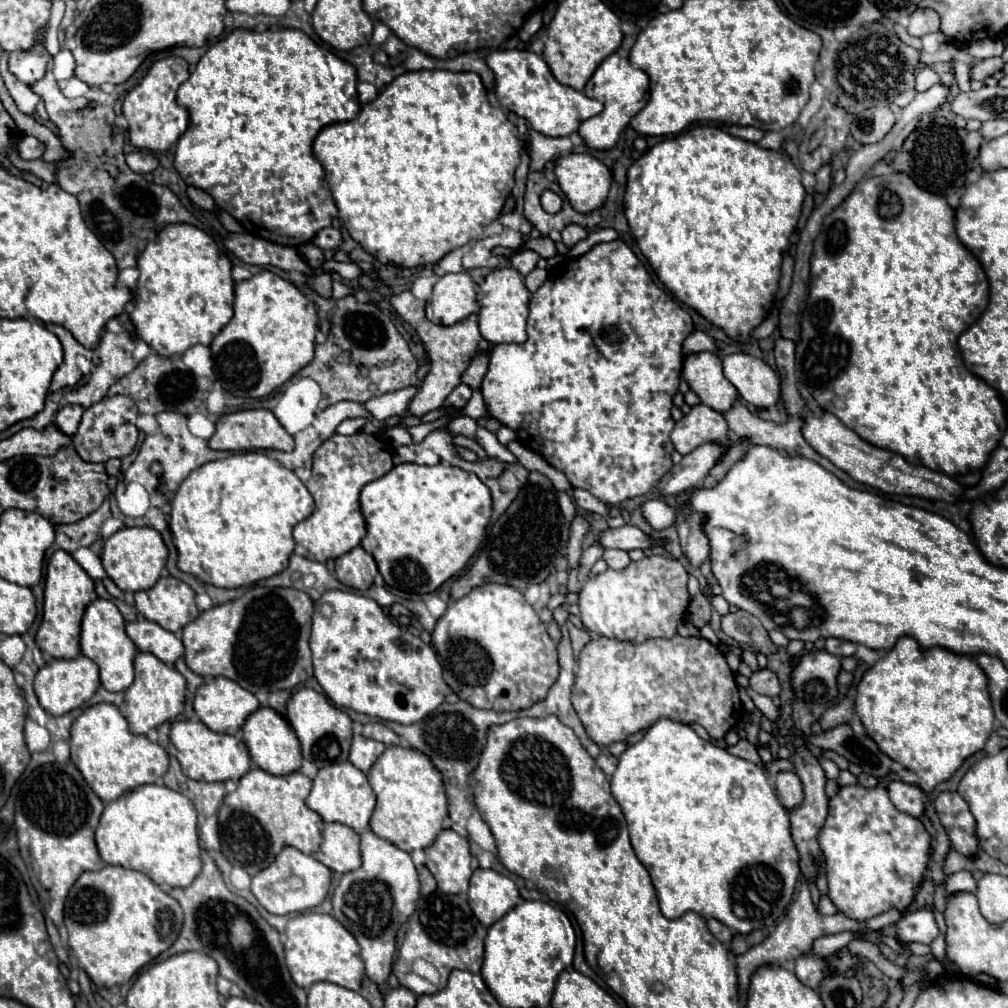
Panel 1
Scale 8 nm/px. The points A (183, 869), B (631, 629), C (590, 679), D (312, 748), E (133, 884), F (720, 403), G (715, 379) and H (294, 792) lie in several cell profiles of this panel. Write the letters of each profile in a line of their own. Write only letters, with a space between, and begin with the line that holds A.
A
B
C
D
E
F G
H

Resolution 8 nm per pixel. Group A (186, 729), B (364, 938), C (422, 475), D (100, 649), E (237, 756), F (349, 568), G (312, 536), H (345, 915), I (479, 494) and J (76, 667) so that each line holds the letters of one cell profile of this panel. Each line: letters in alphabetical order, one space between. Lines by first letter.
A E
B H
C I
D
F
G
J

